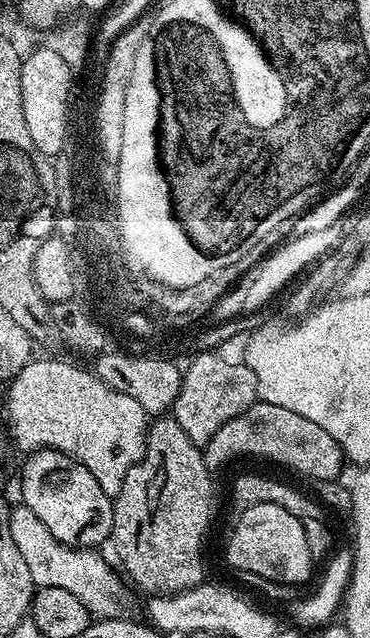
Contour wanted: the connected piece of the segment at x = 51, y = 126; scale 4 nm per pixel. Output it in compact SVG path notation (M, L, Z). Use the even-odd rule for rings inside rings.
M39 48L26 53L21 66L21 110L25 110L25 126L33 146L48 158L57 157L68 147L66 107L69 105L68 71L71 69L62 51L55 48Z

